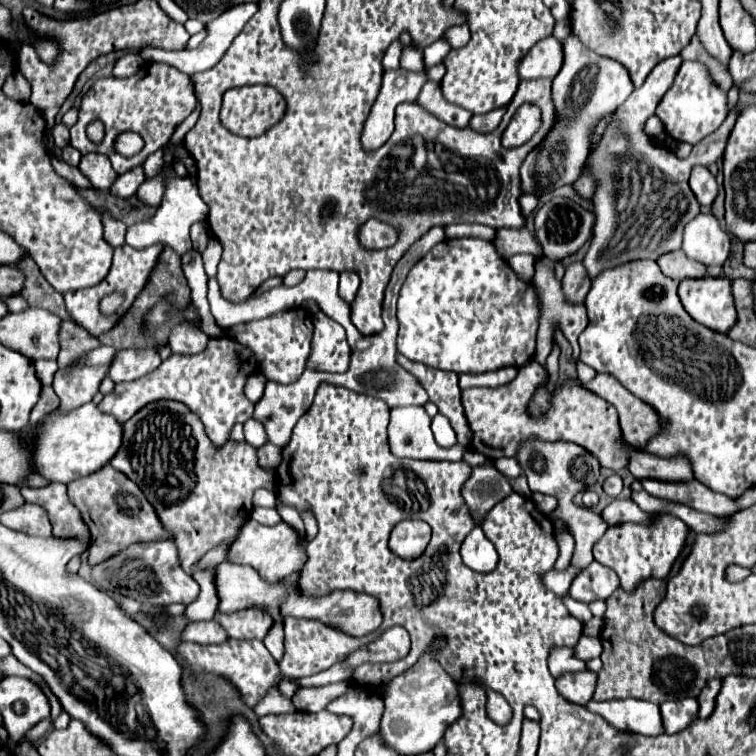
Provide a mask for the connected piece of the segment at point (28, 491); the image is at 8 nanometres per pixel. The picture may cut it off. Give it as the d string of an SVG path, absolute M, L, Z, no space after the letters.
M49 484L43 488L21 488L21 496L25 502L39 504L49 512L49 520L53 524L55 538L75 538L83 540L85 548L89 548L89 528L85 526L79 510L69 502L65 484Z

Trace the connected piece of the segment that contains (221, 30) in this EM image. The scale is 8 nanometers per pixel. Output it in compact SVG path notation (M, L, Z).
M239 4L239 6L233 6L229 10L225 10L225 14L221 14L221 18L215 18L213 22L207 24L209 28L209 36L203 40L203 44L195 50L183 50L183 52L165 52L165 50L157 50L157 48L145 48L139 52L139 56L145 60L145 62L165 62L189 76L193 74L199 74L199 72L205 72L209 68L215 66L217 60L221 60L221 56L225 54L225 50L229 48L229 44L233 42L233 38L243 30L243 26L249 22L249 18L257 12L257 4Z

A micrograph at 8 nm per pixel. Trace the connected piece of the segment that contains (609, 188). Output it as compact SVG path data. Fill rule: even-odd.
M693 36L680 55L657 64L647 76L647 80L643 82L643 86L633 90L631 96L613 112L611 122L603 136L605 142L601 140L599 146L593 148L591 154L587 156L585 170L595 180L593 204L595 204L595 214L597 214L595 236L583 258L583 266L591 280L601 270L615 268L629 260L639 260L639 258L657 260L657 256L665 254L661 252L663 246L669 252L681 248L683 228L699 212L699 202L695 200L687 184L689 172L697 164L709 166L711 162L717 162L717 158L681 160L671 150L655 144L653 138L643 130L647 118L655 114L655 106L659 104L663 94L671 88L671 80L675 78L682 62L693 59L697 62L705 62L709 74L713 74L713 80L725 92L733 88L729 70L721 66L715 58L711 58L707 50L699 44L697 36ZM669 192L679 196L679 204L669 204L671 202L667 198Z

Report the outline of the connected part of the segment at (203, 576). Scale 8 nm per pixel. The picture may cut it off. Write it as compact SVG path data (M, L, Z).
M195 570L193 578L199 582L201 592L199 592L199 598L185 608L185 618L193 620L193 622L211 620L213 614L217 612L217 604L219 604L217 590L213 584L213 570L205 570L205 572Z

